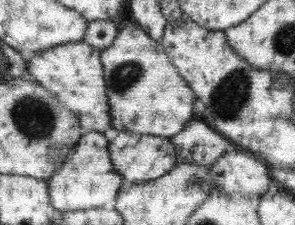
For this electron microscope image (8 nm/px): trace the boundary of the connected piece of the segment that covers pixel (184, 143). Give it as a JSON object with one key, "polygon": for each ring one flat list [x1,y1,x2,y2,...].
{"polygon":[[199,118,188,121,178,134,169,139,177,152,177,164,187,162,210,167,217,158,234,148,229,139]]}

